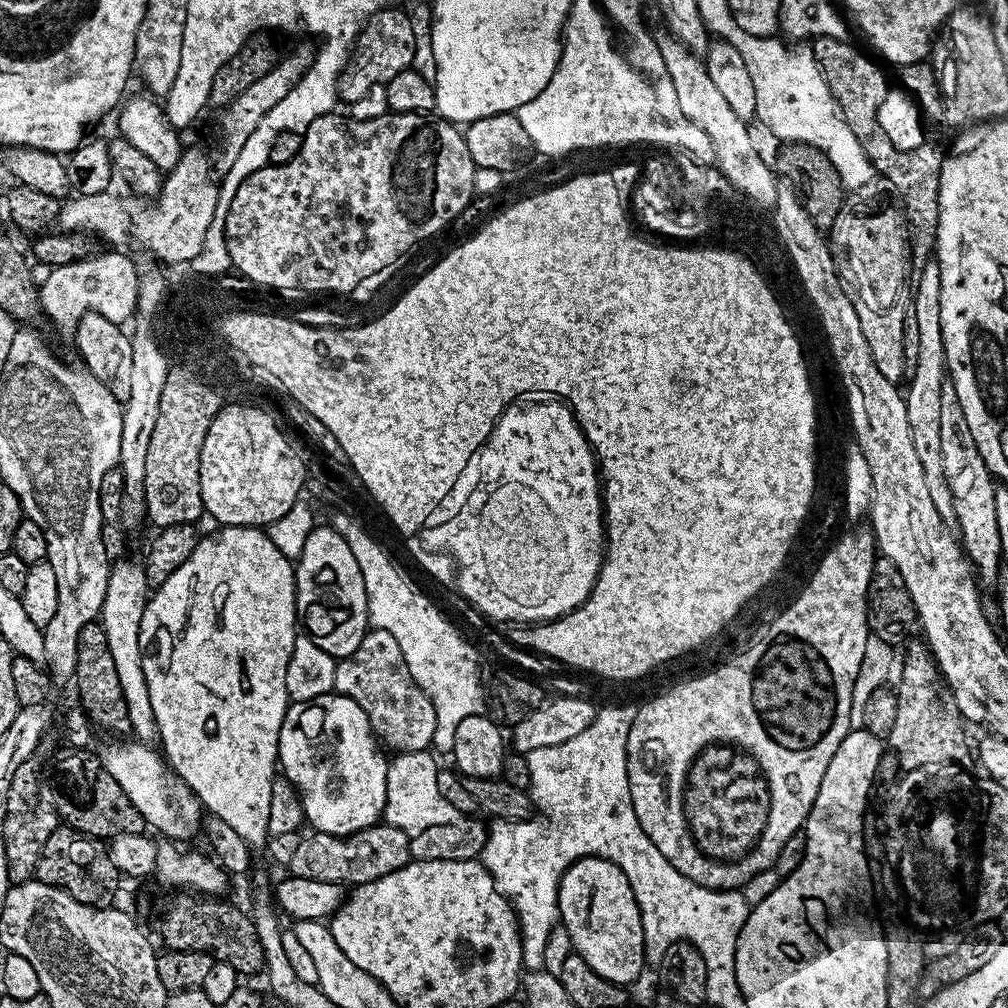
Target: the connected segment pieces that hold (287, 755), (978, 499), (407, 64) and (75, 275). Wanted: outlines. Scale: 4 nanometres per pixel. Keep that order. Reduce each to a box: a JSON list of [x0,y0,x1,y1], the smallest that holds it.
[[279,694,389,836],[940,382,1002,580],[338,7,414,102],[40,250,138,334]]

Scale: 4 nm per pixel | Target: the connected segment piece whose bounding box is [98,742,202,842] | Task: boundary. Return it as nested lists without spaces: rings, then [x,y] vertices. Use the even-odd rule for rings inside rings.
[[[144,742],[132,744],[108,744],[98,752],[104,769],[122,786],[126,798],[134,802],[134,810],[142,814],[149,829],[157,828],[161,837],[172,842],[184,842],[202,828],[202,805],[199,798],[184,785],[183,780],[168,766],[168,761],[155,747]],[[156,751],[156,752],[155,752]]]

